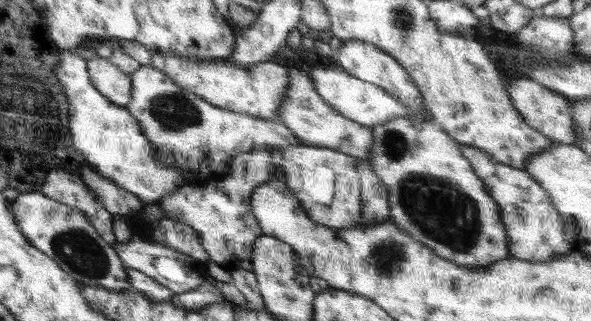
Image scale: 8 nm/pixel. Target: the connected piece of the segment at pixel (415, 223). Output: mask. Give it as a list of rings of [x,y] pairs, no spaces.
[[[416,115],[412,117],[402,116],[402,118],[394,118],[394,120],[386,122],[386,124],[378,124],[378,126],[372,126],[370,129],[372,129],[372,135],[374,135],[374,142],[372,142],[372,148],[370,148],[370,154],[368,154],[367,160],[370,162],[370,165],[372,165],[372,170],[376,173],[376,176],[382,180],[388,189],[390,221],[404,229],[404,231],[414,237],[414,239],[431,248],[438,256],[463,267],[485,266],[509,256],[508,235],[506,235],[506,229],[504,229],[504,224],[501,222],[500,207],[498,207],[498,203],[488,194],[484,181],[474,172],[470,161],[462,154],[460,148],[461,143],[454,140],[447,132],[444,132],[444,129],[435,122],[425,121]]]

